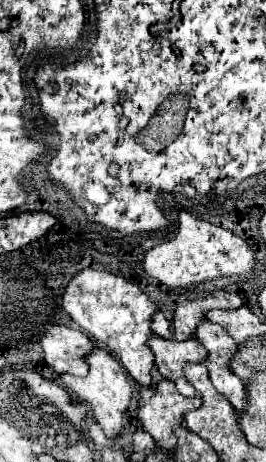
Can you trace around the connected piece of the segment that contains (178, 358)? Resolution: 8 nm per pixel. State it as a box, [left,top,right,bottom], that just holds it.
[148,336,208,396]

